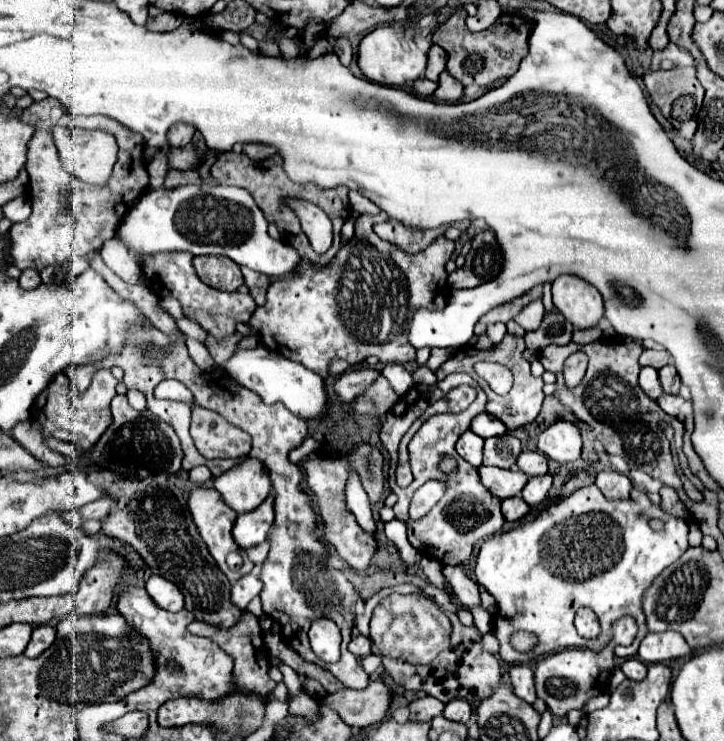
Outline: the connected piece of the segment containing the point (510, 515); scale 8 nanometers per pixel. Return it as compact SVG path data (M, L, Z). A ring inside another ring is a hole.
M512 497L512 499L502 501L502 515L506 517L506 521L518 521L528 511L530 511L530 507L522 497Z

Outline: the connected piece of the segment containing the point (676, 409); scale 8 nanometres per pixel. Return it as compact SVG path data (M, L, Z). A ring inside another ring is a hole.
M664 393L664 395L658 399L658 405L660 405L668 415L672 415L672 417L676 417L676 415L680 413L682 403L684 403L684 397L680 397L680 395L668 395L668 393Z

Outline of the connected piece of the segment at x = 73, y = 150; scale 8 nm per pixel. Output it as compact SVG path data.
M60 125L52 127L52 135L60 151L60 159L66 173L92 185L104 185L108 181L112 167L116 163L116 153L118 153L114 135L106 133L104 129L76 129L76 127L60 127Z

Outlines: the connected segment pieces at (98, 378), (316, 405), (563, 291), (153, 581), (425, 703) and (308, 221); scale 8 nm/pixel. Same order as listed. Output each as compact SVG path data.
M100 369L84 393L72 393L72 389L68 389L68 377L64 377L64 373L58 375L44 393L44 401L40 401L42 405L38 407L40 411L36 411L34 417L42 427L42 435L68 441L76 449L90 449L96 439L100 439L100 435L108 429L108 423L112 423L110 401L116 395L116 385L118 381L114 375L108 369Z
M264 345L254 349L238 349L224 365L220 365L220 369L224 369L228 377L236 379L238 385L246 385L246 389L258 393L266 403L284 403L294 415L302 419L316 419L326 411L326 391L322 377L304 365L266 349Z
M560 275L552 281L552 301L554 307L578 329L598 325L604 315L602 295L594 285L588 285L588 281L576 275Z
M152 575L146 581L146 591L148 595L154 599L154 603L166 611L180 611L184 607L184 597L182 593L176 589L176 585L172 585L168 579L160 577L160 575Z
M420 697L410 703L410 721L432 721L432 717L442 715L444 703L434 697Z
M290 199L288 205L296 211L300 223L302 223L302 231L306 233L312 249L316 253L328 251L332 245L332 223L330 223L328 215L318 205L308 203L308 201Z

